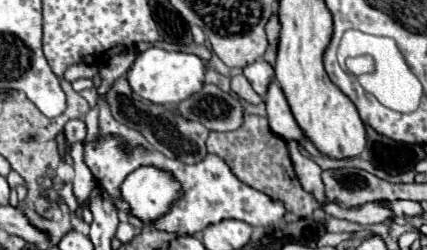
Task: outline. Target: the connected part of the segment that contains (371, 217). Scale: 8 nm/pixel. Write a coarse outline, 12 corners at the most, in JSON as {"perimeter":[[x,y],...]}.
{"perimeter":[[326,204],[324,212],[356,224],[378,224],[392,212],[378,204],[340,208]]}

